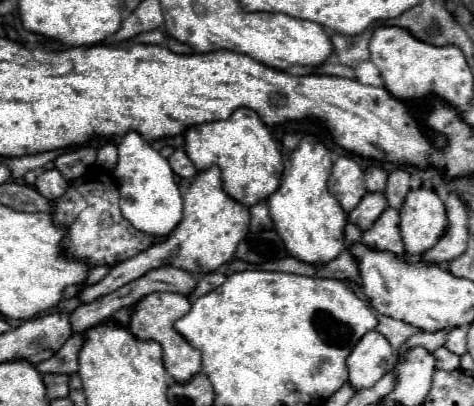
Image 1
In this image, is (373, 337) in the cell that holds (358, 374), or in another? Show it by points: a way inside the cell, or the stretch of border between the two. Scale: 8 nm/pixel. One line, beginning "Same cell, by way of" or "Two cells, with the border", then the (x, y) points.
Same cell, by way of (357, 373), (358, 354)

